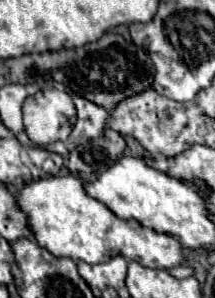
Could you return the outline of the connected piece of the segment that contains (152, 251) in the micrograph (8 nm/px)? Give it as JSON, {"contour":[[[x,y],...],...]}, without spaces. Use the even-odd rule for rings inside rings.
{"contour":[[[73,175],[27,183],[21,189],[17,203],[29,215],[35,241],[57,257],[69,257],[93,265],[123,255],[127,261],[137,261],[149,269],[171,269],[185,263],[183,247],[177,239],[139,227],[135,221],[117,219],[103,203],[87,197],[83,181]]]}

